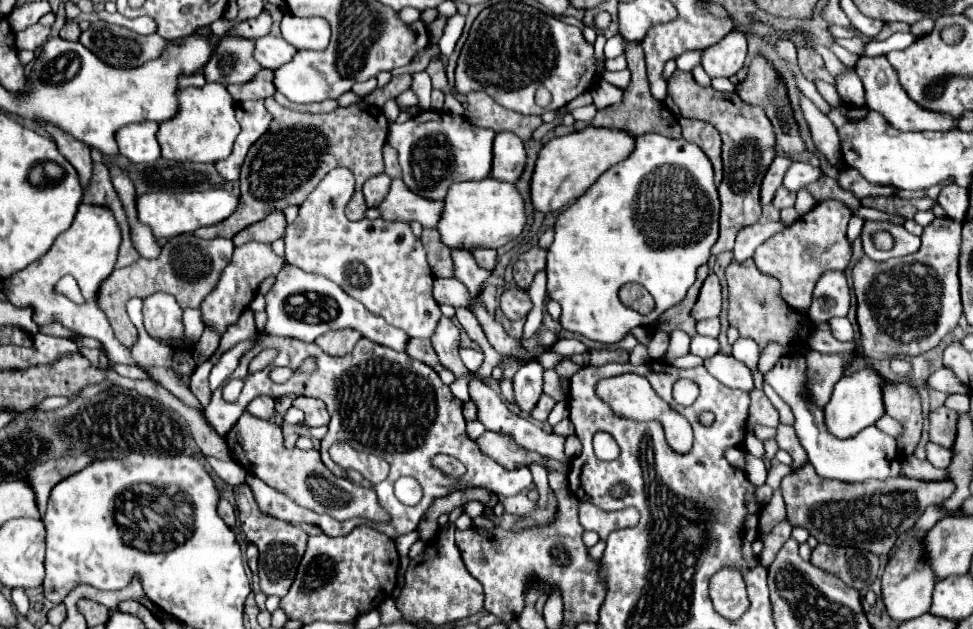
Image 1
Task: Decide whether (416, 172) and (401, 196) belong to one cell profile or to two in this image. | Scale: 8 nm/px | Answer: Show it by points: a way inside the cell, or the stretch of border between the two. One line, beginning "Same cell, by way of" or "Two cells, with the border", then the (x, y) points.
Two cells, with the border (401, 178), (404, 181), (404, 184), (406, 184), (406, 186), (412, 192), (418, 194), (418, 196), (423, 196), (428, 200), (443, 201)

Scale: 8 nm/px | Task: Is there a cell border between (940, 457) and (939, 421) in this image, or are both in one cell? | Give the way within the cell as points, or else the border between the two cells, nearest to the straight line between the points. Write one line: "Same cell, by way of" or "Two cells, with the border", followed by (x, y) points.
Two cells, with the border (930, 441), (934, 444), (938, 444), (938, 446), (943, 446), (944, 448), (950, 449)

